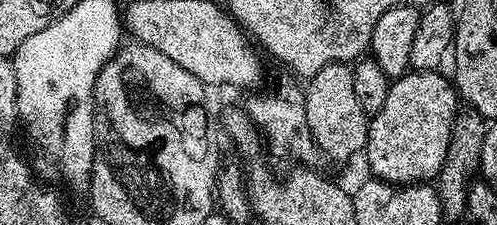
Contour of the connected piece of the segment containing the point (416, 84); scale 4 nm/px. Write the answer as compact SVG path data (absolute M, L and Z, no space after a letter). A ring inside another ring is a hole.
M409 71L389 84L386 103L382 103L377 113L371 114L368 122L366 154L373 178L389 181L391 185L419 185L431 182L443 167L452 124L458 116L458 94L453 82L442 74L440 71Z

